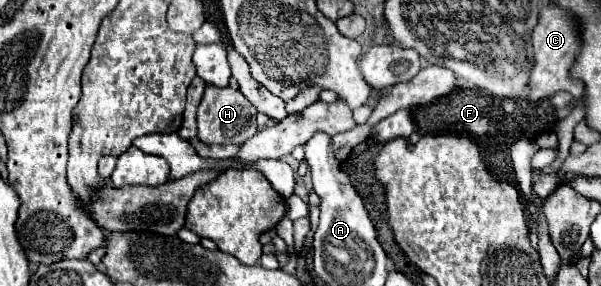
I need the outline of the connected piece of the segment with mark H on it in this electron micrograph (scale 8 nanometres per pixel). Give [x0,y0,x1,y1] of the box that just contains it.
[198,85,256,145]

